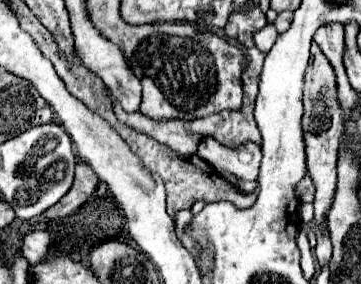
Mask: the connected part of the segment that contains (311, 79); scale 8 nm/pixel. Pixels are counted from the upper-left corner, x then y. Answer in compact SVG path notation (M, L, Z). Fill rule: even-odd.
M313 42L311 44L311 58L309 68L305 76L305 114L303 114L303 132L307 142L307 168L309 176L315 184L315 224L327 228L327 214L333 206L335 196L335 184L337 184L337 148L343 134L343 110L337 102L337 82L333 68L329 66L329 60L325 54L321 54L321 48Z

